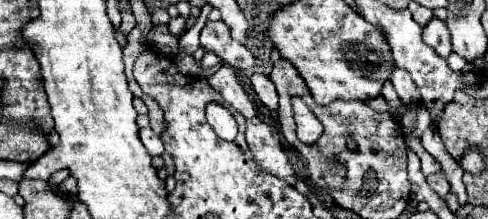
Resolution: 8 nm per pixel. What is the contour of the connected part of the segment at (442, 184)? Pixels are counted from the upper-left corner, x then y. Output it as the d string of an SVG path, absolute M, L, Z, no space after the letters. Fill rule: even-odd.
M439 170L439 172L431 174L431 176L427 178L427 182L429 182L429 186L439 194L439 198L441 198L441 200L445 200L445 196L447 196L447 194L449 194L449 190L451 190L449 180L445 178L445 172L443 172L443 170Z

